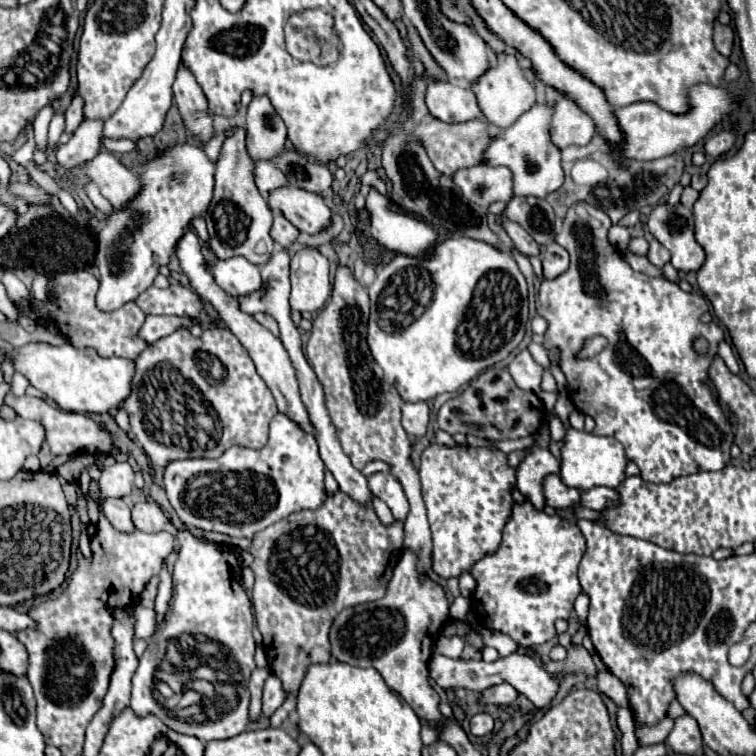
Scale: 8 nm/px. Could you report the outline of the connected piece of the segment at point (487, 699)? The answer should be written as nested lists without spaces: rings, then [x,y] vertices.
[[[499,684],[499,686],[491,686],[485,692],[481,692],[481,696],[477,698],[479,704],[497,704],[497,706],[509,706],[519,694],[515,692],[515,688],[511,688],[509,684]]]

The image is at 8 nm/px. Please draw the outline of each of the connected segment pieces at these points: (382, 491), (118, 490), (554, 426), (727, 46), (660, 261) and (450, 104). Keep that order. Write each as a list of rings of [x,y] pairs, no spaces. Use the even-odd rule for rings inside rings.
[[[377,472],[369,476],[369,488],[373,496],[381,498],[391,508],[395,520],[405,520],[409,512],[409,502],[403,494],[401,484],[395,480],[395,476],[391,476],[391,472]]]
[[[117,462],[113,466],[107,466],[99,478],[99,486],[103,488],[101,494],[105,498],[127,496],[133,488],[133,478],[135,478],[135,472],[129,462]]]
[[[551,418],[549,430],[551,430],[551,440],[553,440],[553,442],[563,442],[563,440],[565,440],[565,428],[563,428],[563,424],[559,422],[559,418]]]
[[[715,22],[715,34],[713,34],[713,42],[719,54],[729,56],[731,54],[731,46],[733,46],[733,30],[731,26],[723,26],[719,22]]]
[[[653,240],[651,244],[649,244],[649,252],[647,252],[647,258],[649,258],[649,262],[651,264],[655,264],[657,268],[661,268],[663,264],[667,264],[669,262],[669,252],[667,252],[667,248],[661,244],[661,242],[657,242],[657,240]]]
[[[433,80],[427,86],[425,100],[429,112],[443,122],[465,122],[473,118],[485,120],[483,112],[479,112],[473,90],[467,86],[447,80]]]

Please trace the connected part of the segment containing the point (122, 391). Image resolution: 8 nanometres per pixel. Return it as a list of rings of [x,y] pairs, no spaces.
[[[27,344],[11,354],[15,358],[15,370],[25,374],[31,386],[45,392],[59,408],[69,412],[105,414],[123,406],[123,400],[131,394],[131,380],[135,376],[135,362],[127,358],[99,358],[95,352],[77,350],[71,344]]]

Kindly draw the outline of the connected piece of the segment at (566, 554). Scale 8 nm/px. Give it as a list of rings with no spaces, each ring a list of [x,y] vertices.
[[[529,502],[515,504],[513,516],[503,530],[503,542],[499,550],[491,556],[485,556],[475,564],[471,576],[477,582],[475,594],[471,598],[471,612],[483,622],[485,628],[503,632],[511,636],[519,646],[535,646],[555,638],[555,620],[567,620],[573,612],[573,604],[577,594],[581,592],[581,584],[577,578],[577,566],[585,552],[585,538],[575,522],[569,522],[561,516],[549,516],[545,512],[535,510]]]

